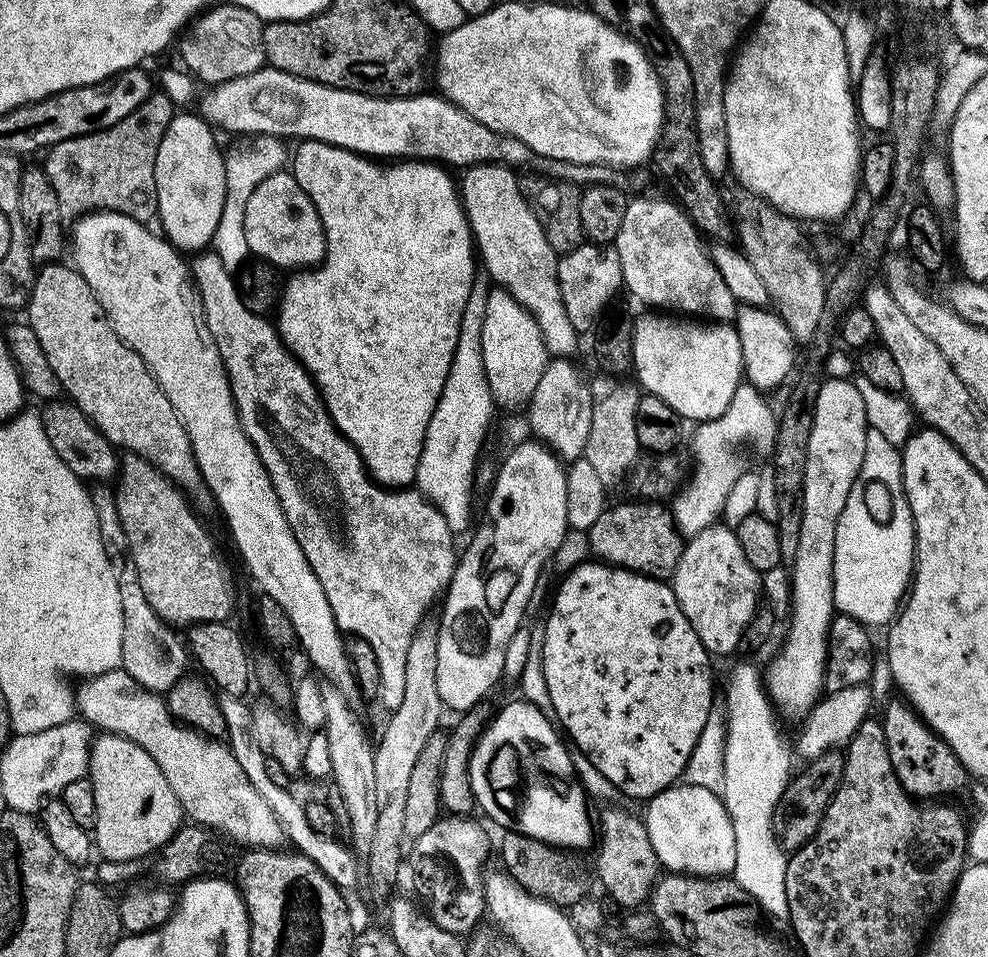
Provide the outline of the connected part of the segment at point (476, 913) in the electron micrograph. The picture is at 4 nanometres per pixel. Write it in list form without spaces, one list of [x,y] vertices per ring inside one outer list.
[[[446,816],[436,820],[434,826],[430,826],[420,839],[414,842],[417,855],[434,856],[445,860],[453,868],[459,888],[456,891],[451,911],[438,913],[434,921],[444,931],[449,931],[459,936],[471,933],[472,929],[485,915],[484,869],[482,870],[490,854],[490,838],[487,832],[471,817]]]

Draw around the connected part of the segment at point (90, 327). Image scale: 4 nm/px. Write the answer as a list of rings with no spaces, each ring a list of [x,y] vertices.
[[[45,264],[37,271],[26,305],[26,322],[34,330],[34,334],[38,334],[38,342],[42,342],[42,350],[46,350],[46,358],[51,368],[54,369],[54,374],[58,374],[61,389],[66,393],[67,399],[77,404],[92,419],[92,425],[117,449],[146,458],[146,462],[162,470],[162,474],[169,476],[185,490],[196,487],[199,489],[202,481],[192,443],[186,434],[186,426],[182,426],[174,406],[170,406],[170,398],[166,398],[166,394],[150,374],[144,359],[133,348],[126,346],[122,338],[118,338],[98,298],[94,298],[94,290],[86,286],[86,278],[82,278],[82,274],[75,267],[65,264]]]

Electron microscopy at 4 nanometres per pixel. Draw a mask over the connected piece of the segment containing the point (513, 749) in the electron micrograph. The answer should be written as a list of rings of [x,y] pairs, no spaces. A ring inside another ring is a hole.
[[[516,698],[513,704],[506,705],[501,712],[497,711],[472,745],[468,789],[472,791],[475,807],[481,808],[494,823],[501,824],[501,829],[519,829],[525,836],[538,838],[565,850],[591,849],[594,844],[594,820],[588,817],[590,800],[571,765],[569,745],[554,724],[552,729],[551,723],[553,721],[547,715],[523,698]]]

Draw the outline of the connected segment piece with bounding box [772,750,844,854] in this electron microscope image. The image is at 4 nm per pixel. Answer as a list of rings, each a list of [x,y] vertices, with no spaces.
[[[829,750],[819,760],[811,761],[805,776],[793,775],[789,779],[784,799],[778,802],[772,819],[772,829],[776,832],[776,839],[785,853],[791,854],[802,848],[818,830],[822,818],[828,809],[828,803],[836,798],[840,788],[840,781],[844,770],[844,756],[839,751]]]

